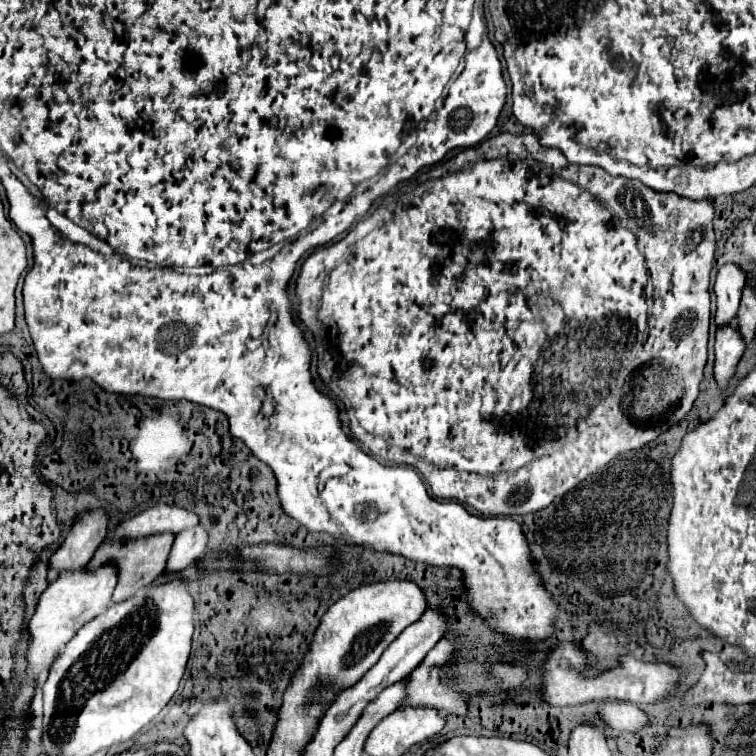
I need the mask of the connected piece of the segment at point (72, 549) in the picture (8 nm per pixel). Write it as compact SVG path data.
M103 509L89 511L83 517L79 517L63 545L49 559L49 569L57 571L83 569L91 561L93 553L97 551L105 537L107 519L109 517Z

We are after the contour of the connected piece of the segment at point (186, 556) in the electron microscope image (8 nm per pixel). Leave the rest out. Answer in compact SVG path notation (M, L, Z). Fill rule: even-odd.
M197 525L193 531L185 531L185 535L177 535L163 573L175 575L177 571L183 571L195 565L195 561L205 551L205 543L207 543L207 535L201 525Z

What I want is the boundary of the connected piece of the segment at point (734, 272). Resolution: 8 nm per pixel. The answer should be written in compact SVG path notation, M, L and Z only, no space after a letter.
M727 263L719 269L717 281L713 287L717 295L717 311L715 311L717 325L725 325L735 319L743 285L745 285L745 273L739 265Z

